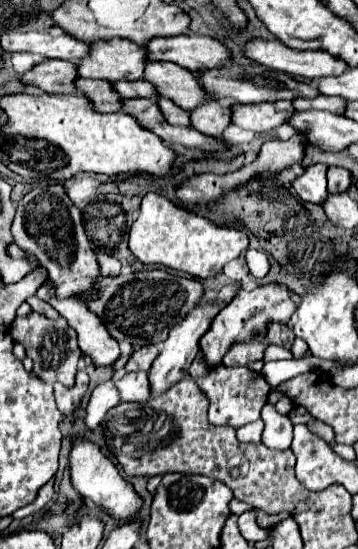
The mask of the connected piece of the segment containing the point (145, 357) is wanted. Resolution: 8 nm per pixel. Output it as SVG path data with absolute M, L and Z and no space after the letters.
M149 345L149 347L139 347L139 349L129 357L125 369L127 369L127 371L149 371L149 367L151 367L151 363L157 359L157 355L159 355L159 351L157 351L157 347L153 347L153 345Z

